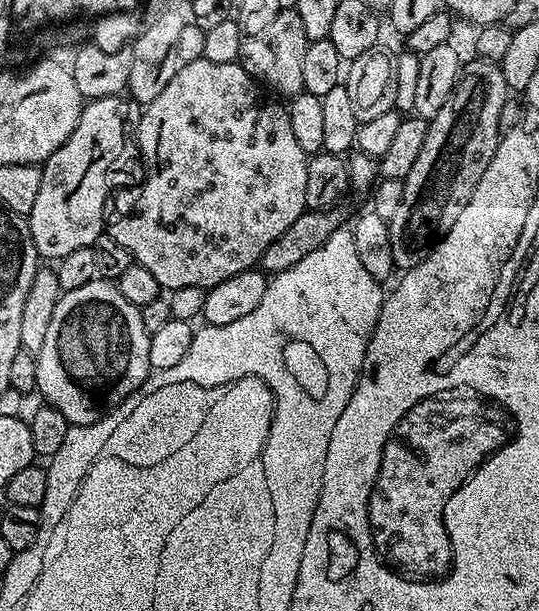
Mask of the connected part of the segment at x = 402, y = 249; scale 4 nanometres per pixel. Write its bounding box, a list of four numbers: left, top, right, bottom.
[388,59,510,271]

